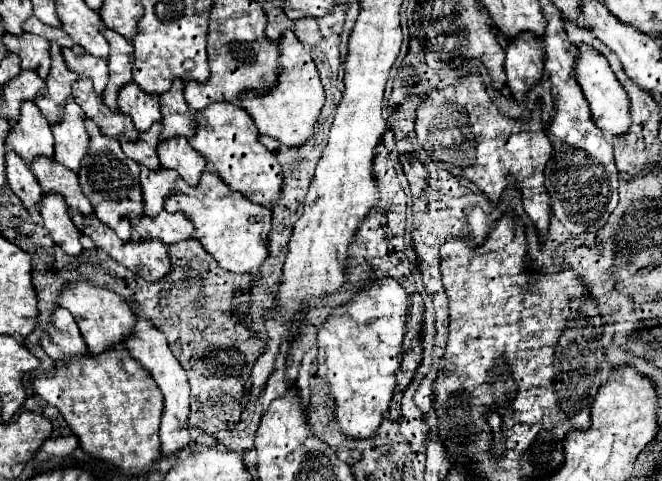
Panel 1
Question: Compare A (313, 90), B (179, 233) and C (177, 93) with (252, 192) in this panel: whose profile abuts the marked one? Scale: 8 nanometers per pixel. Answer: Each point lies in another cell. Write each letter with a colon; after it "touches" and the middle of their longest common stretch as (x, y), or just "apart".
A: touches (251, 118)
B: apart
C: touches (195, 125)

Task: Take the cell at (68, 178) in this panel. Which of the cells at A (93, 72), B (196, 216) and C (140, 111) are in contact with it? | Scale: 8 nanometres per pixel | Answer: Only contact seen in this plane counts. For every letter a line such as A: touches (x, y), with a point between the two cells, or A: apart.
A: apart
B: apart
C: apart

